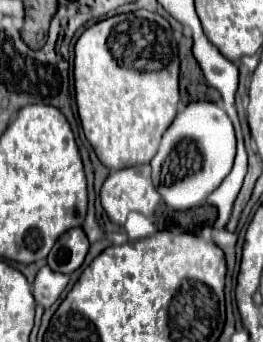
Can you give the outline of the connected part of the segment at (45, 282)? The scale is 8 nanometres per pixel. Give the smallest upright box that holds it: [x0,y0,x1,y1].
[34,266,68,308]

